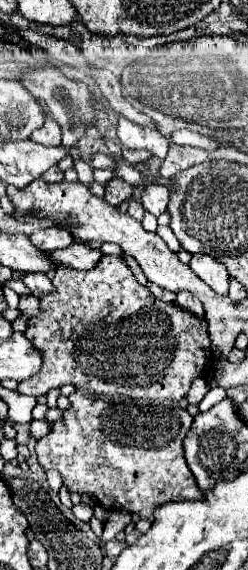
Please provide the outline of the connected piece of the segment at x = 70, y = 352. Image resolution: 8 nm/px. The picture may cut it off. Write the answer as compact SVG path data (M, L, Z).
M103 256L91 272L59 266L51 282L55 284L55 292L41 298L41 312L29 320L25 332L35 348L43 350L43 366L37 376L31 376L19 384L21 394L41 396L51 388L73 384L75 388L85 388L95 396L127 396L153 402L177 402L187 396L195 376L205 376L211 370L213 356L209 352L207 322L197 320L177 304L165 304L157 300L149 288L137 282L135 274L123 260L115 256Z

